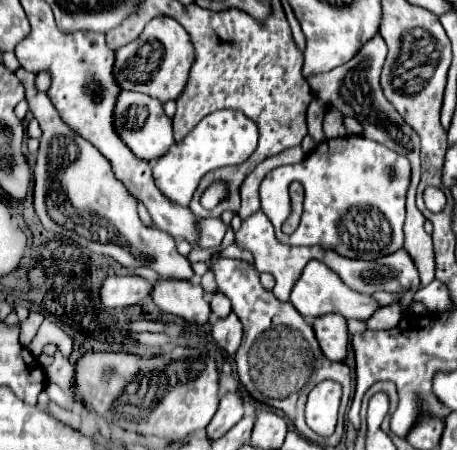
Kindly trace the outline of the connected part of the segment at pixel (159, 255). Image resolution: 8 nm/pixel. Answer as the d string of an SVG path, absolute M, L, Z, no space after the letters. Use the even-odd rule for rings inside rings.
M20 67L16 75L26 87L30 111L42 127L40 149L34 167L34 207L42 225L58 235L72 239L80 247L112 257L128 269L144 265L154 269L164 279L190 279L194 273L188 259L178 253L176 243L168 233L156 227L144 227L136 213L136 199L132 199L128 189L120 183L120 179L116 179L108 159L104 159L104 155L100 155L92 143L76 135L60 119L48 95L36 91L34 73ZM64 217L68 219L68 229Z

